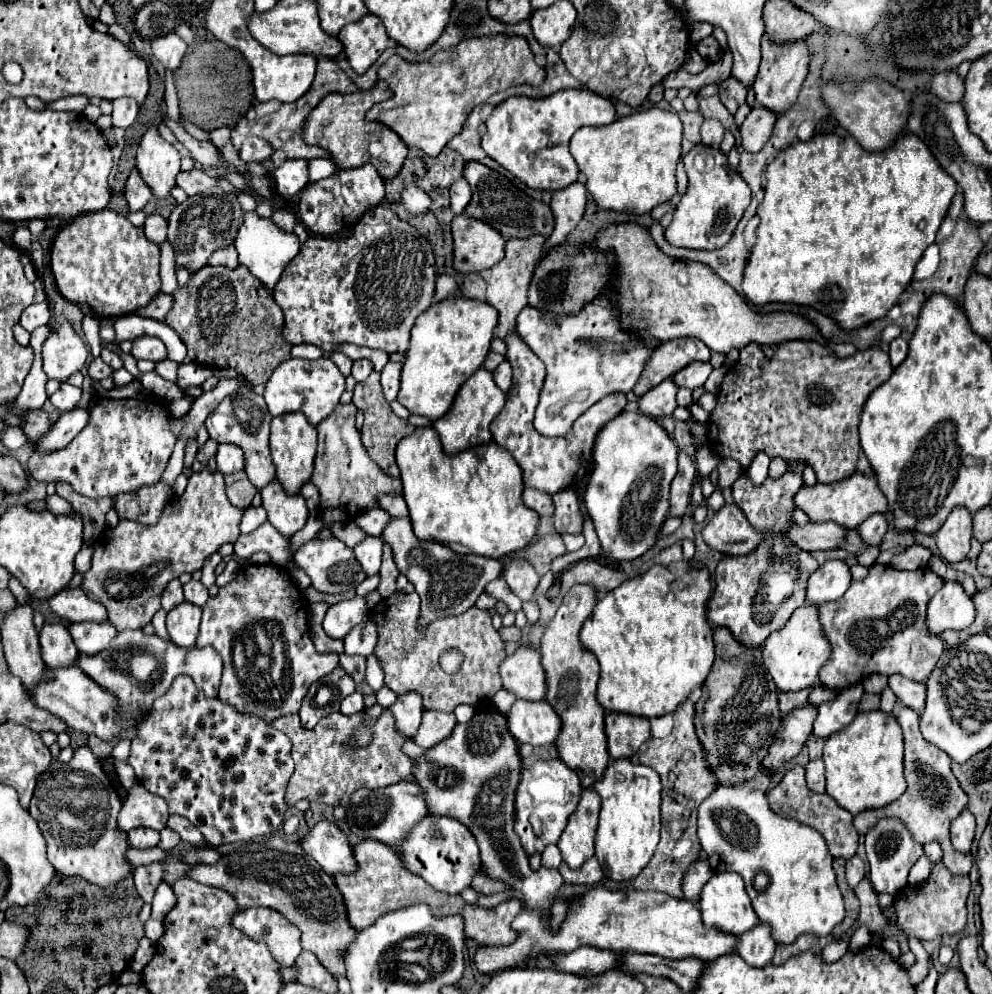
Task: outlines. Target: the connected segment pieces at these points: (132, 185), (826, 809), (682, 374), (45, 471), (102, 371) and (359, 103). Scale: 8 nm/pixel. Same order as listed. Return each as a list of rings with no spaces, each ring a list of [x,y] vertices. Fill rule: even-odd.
[[[131,171],[127,183],[125,183],[125,199],[127,199],[127,205],[129,205],[129,211],[141,211],[149,199],[151,199],[151,189],[143,183],[139,171]]]
[[[801,765],[789,769],[783,777],[783,781],[769,791],[767,795],[769,799],[769,807],[787,817],[787,819],[795,819],[795,821],[801,821],[805,825],[811,825],[815,827],[823,837],[825,837],[825,843],[829,847],[829,853],[833,857],[843,857],[843,859],[851,859],[857,851],[857,845],[859,845],[859,833],[855,831],[855,825],[853,825],[853,815],[843,811],[841,807],[835,807],[835,801],[831,797],[825,797],[825,795],[817,795],[813,793],[811,789],[807,789],[807,783],[805,783],[805,769]]]
[[[689,363],[687,367],[683,367],[683,371],[677,371],[671,379],[675,381],[677,387],[687,387],[687,389],[695,389],[699,385],[703,385],[709,377],[709,373],[713,371],[711,363]]]
[[[139,395],[135,399],[109,399],[103,397],[101,403],[97,403],[97,407],[91,411],[91,419],[87,423],[87,427],[63,449],[59,451],[33,451],[29,461],[27,461],[27,473],[37,479],[37,481],[65,481],[69,483],[79,495],[91,497],[91,499],[99,499],[99,497],[117,497],[119,493],[127,493],[127,491],[137,491],[143,485],[151,485],[157,483],[167,467],[167,461],[173,453],[173,445],[175,445],[175,435],[169,429],[169,421],[167,421],[167,405],[165,403],[155,403],[155,399],[151,395]],[[147,407],[153,407],[155,411],[147,411]]]
[[[99,357],[99,359],[91,359],[91,363],[89,363],[89,377],[91,377],[91,381],[95,381],[95,383],[99,383],[101,379],[105,379],[105,377],[111,377],[113,375],[113,369],[107,365],[107,363],[103,363],[103,359]]]
[[[379,85],[369,91],[357,91],[351,95],[341,95],[341,93],[325,95],[323,101],[315,107],[315,111],[311,111],[311,115],[303,123],[303,141],[307,145],[317,145],[321,149],[327,149],[333,163],[337,163],[339,169],[353,169],[353,167],[371,163],[383,179],[395,177],[401,171],[403,161],[407,157],[405,143],[389,127],[375,121],[373,123],[365,121],[365,113],[369,111],[369,107],[373,107],[375,103],[387,101],[389,97],[391,97],[391,91]],[[371,141],[379,141],[383,145],[383,153],[379,157],[369,155]]]

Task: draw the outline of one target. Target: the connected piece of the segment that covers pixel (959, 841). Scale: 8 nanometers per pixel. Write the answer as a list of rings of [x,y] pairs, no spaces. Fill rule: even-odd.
[[[963,811],[953,823],[951,823],[951,843],[955,845],[957,851],[969,853],[971,843],[973,843],[973,833],[975,833],[975,817],[971,811]]]

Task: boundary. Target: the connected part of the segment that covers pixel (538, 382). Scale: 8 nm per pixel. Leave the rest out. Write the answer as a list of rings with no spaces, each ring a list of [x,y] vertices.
[[[515,331],[507,335],[505,343],[507,343],[507,361],[513,367],[513,387],[507,393],[505,407],[491,423],[491,435],[493,435],[493,441],[499,447],[507,449],[517,461],[517,465],[521,467],[525,487],[533,487],[533,489],[553,495],[555,491],[573,487],[575,483],[579,483],[583,477],[591,473],[593,469],[591,449],[595,443],[595,435],[607,421],[611,421],[615,415],[619,415],[625,409],[627,399],[623,393],[611,393],[603,397],[601,401],[597,401],[595,405],[591,405],[573,423],[571,431],[565,437],[543,437],[533,427],[533,411],[535,411],[541,387],[543,387],[545,367],[539,361],[539,357],[535,357],[533,351],[519,339]]]

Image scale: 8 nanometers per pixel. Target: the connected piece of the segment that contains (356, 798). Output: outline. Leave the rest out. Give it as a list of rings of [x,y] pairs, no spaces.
[[[399,781],[395,785],[387,785],[381,789],[359,789],[351,795],[351,803],[345,807],[345,821],[359,839],[375,839],[389,847],[399,847],[401,841],[409,835],[409,831],[425,817],[427,805],[423,799],[423,791],[413,781]]]

